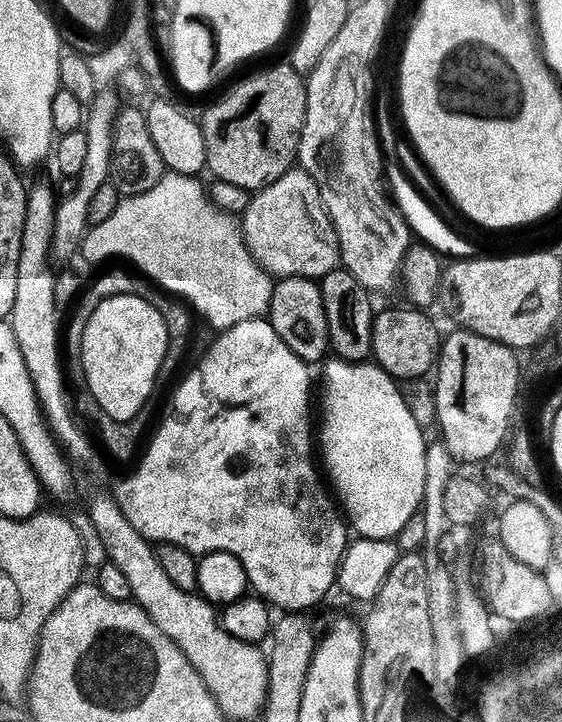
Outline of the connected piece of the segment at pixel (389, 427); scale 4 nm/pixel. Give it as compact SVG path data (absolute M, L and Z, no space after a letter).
M330 360L323 365L320 428L318 424L318 456L327 483L357 537L392 540L422 508L425 429L414 422L414 414L406 410L397 381L383 372L379 364Z

